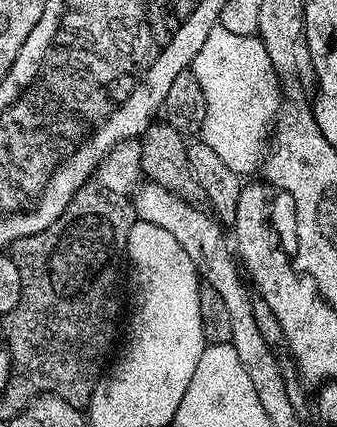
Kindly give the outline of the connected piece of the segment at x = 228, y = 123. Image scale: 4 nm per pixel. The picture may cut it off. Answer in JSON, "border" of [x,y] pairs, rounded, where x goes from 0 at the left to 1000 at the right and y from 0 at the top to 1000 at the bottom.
{"border":[[[644,59],[629,66],[629,75],[617,75],[617,94],[605,94],[605,105],[593,112],[593,122],[582,122],[570,162],[582,187],[593,187],[593,206],[605,206],[611,260],[605,262],[605,290],[599,293],[593,316],[596,330],[611,333],[617,347],[629,347],[629,356],[641,356],[641,365],[653,365],[653,375],[665,375],[665,384],[677,384],[677,393],[688,393],[688,403],[721,412],[742,412],[739,407],[751,398],[763,400],[783,377],[783,363],[795,349],[795,326],[804,321],[807,297],[843,237],[843,222],[837,222],[834,211],[825,206],[831,176],[807,150],[807,131],[795,131],[795,112],[783,112],[783,103],[763,84],[709,84],[706,77],[677,75],[677,66]]]}

